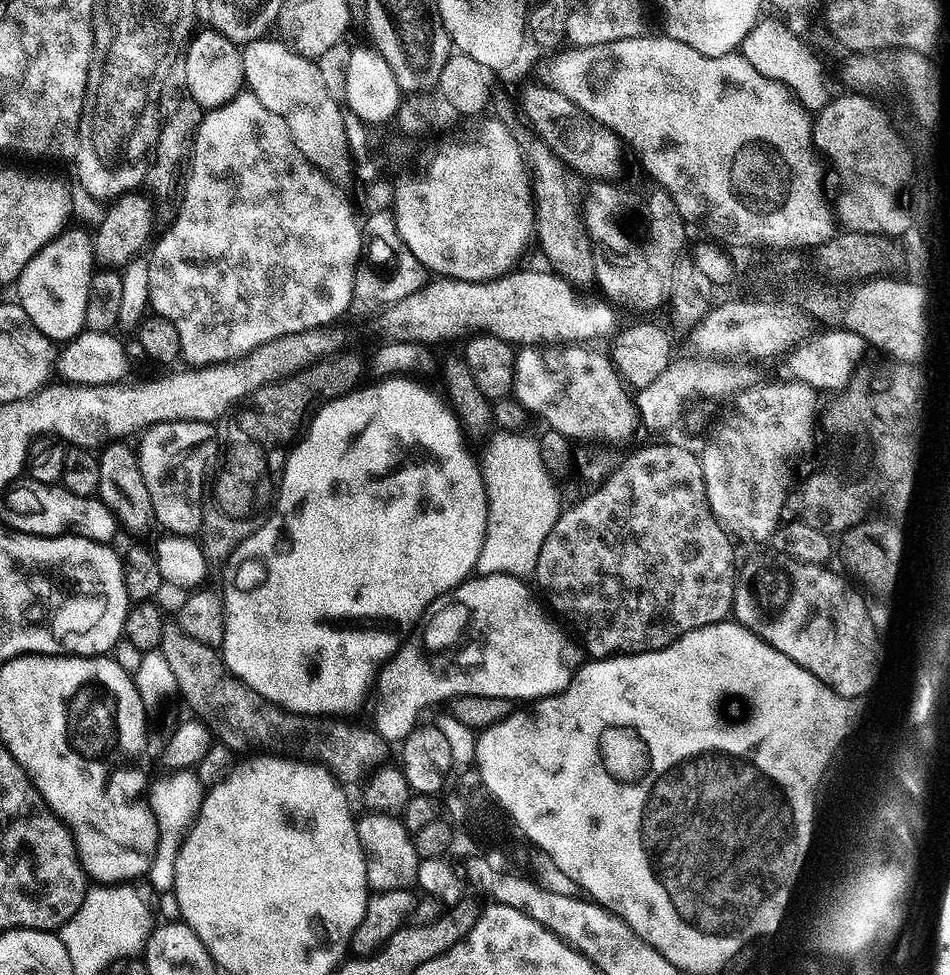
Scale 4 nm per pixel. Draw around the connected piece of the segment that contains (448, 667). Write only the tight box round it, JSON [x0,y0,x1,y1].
[375,572,570,741]

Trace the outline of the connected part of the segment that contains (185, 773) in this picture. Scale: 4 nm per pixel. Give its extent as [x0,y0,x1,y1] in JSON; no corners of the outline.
[146,768,206,892]

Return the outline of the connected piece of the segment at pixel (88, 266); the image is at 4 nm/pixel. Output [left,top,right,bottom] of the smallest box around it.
[14,228,94,342]

